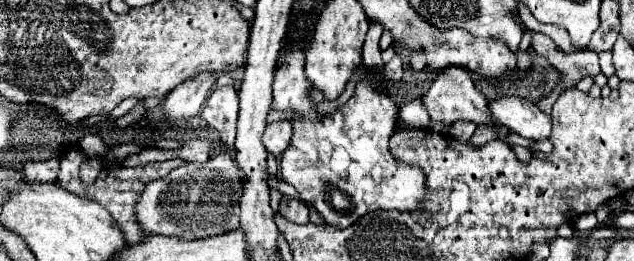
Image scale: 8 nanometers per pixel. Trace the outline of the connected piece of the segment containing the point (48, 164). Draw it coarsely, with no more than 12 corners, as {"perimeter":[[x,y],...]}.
{"perimeter":[[58,159],[28,161],[24,175],[32,183],[54,183]]}

